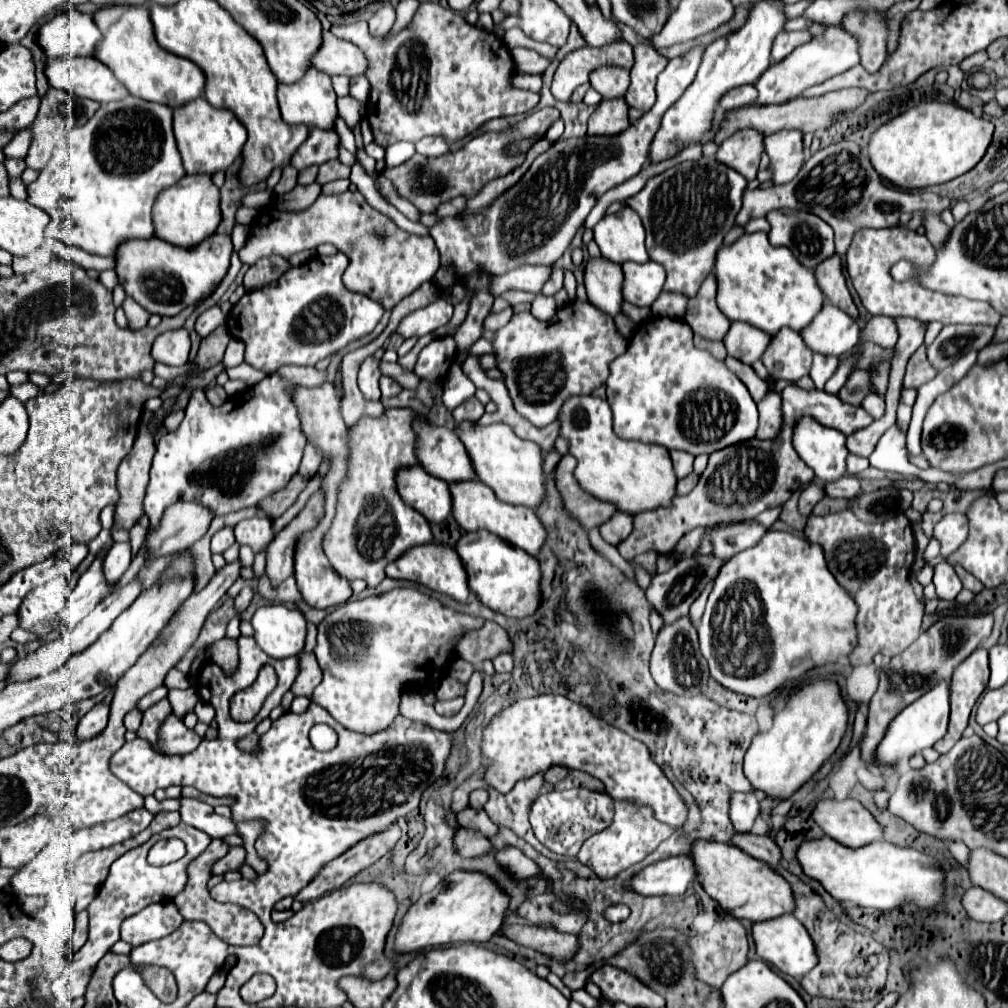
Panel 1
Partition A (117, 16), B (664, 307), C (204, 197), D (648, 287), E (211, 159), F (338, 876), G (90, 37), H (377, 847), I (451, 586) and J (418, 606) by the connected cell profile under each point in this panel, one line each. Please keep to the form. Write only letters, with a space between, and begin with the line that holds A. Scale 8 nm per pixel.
A
B
C
D
E
F H
G
I
J

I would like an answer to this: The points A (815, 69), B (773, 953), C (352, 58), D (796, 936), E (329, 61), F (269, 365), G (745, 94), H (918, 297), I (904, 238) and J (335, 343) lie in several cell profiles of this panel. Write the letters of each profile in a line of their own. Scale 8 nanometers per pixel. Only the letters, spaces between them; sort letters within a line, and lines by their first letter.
A
B D
C E
F J
G
H I

